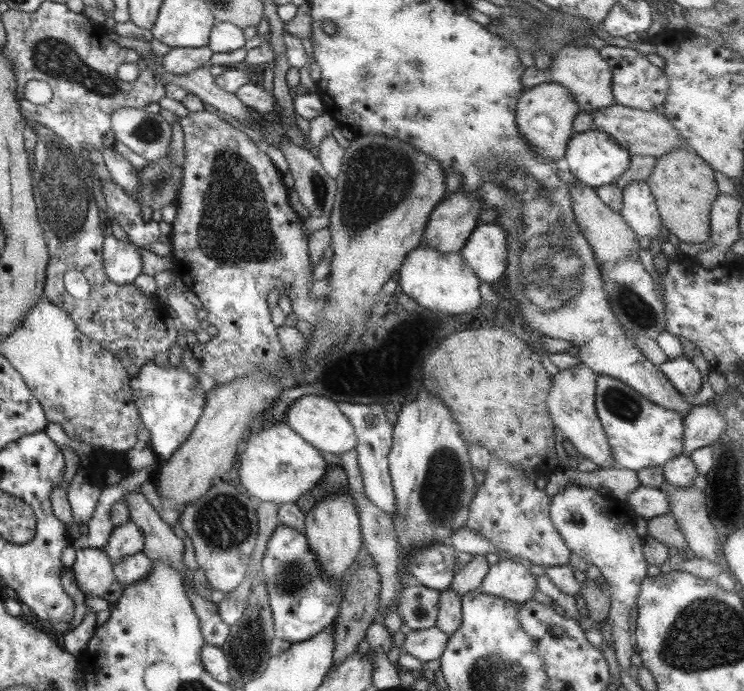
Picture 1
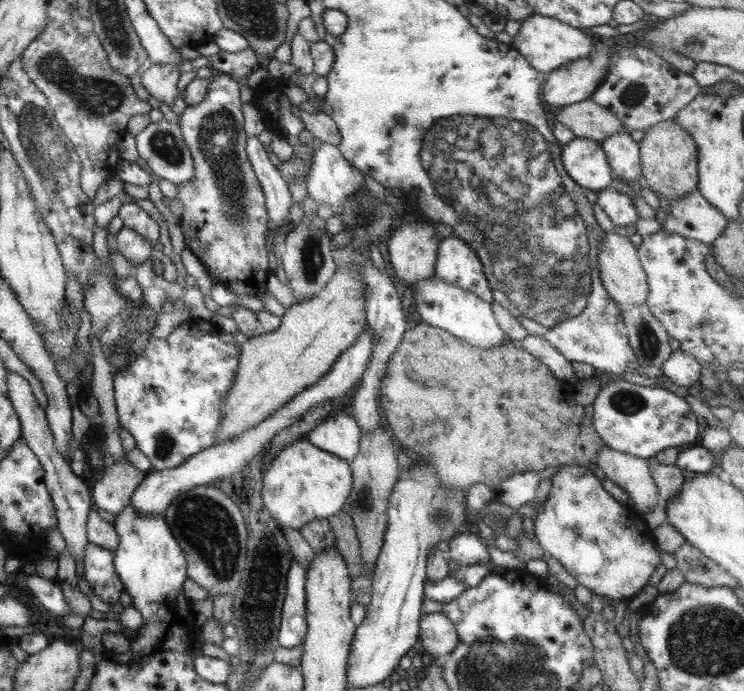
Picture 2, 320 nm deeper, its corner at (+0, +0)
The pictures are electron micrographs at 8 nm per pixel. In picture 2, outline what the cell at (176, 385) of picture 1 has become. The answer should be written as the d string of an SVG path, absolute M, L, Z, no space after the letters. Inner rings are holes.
M190 318L175 326L163 339L150 337L131 364L114 372L112 391L120 429L133 438L136 449L149 460L152 470L176 467L214 444L224 396L234 383L239 357L239 344L219 340L220 333L212 322L204 326Z

